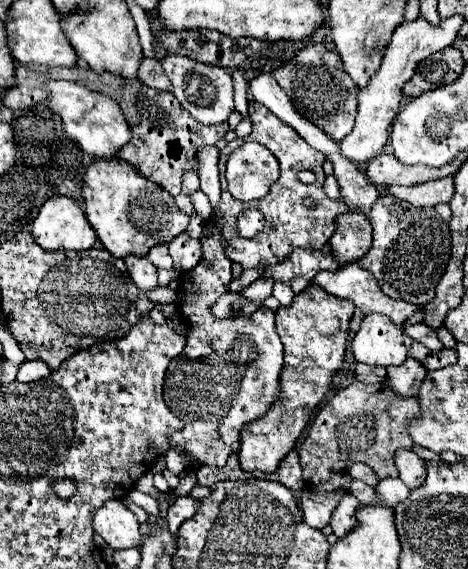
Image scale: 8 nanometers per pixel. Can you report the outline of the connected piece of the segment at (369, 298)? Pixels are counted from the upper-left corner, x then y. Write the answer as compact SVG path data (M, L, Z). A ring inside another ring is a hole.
M351 262L351 264L343 266L343 268L337 270L337 272L319 272L319 274L313 278L313 284L319 286L319 288L323 288L325 292L329 292L329 294L333 294L333 296L347 298L347 300L351 300L351 302L355 304L355 314L353 314L353 318L351 318L351 332L353 332L353 334L359 330L363 316L369 314L369 312L385 314L385 316L391 318L393 324L401 326L401 324L417 310L417 306L413 306L413 304L405 304L403 300L393 300L393 298L385 296L385 294L381 292L381 288L377 286L377 280L373 280L373 274L371 274L371 272L365 272L363 268L359 268L357 262Z

